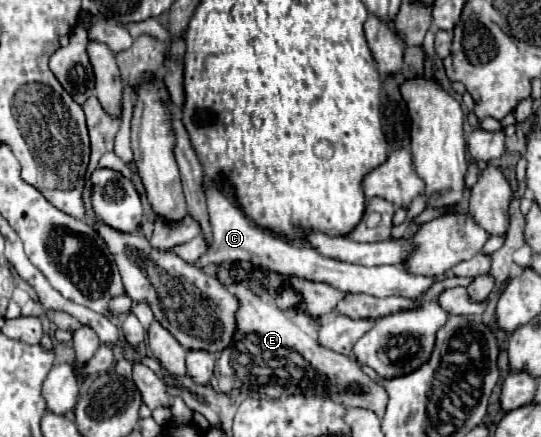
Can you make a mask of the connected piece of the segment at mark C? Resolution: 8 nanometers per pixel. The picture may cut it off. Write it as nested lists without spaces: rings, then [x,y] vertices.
[[[211,185],[207,187],[207,207],[209,207],[209,219],[211,219],[211,229],[213,229],[213,245],[205,255],[201,255],[195,265],[197,267],[207,267],[207,265],[229,265],[233,261],[233,267],[229,269],[231,277],[237,279],[239,283],[249,283],[249,289],[257,295],[265,295],[265,283],[267,283],[267,269],[281,273],[281,275],[291,275],[307,281],[317,281],[317,283],[327,283],[339,291],[349,291],[349,293],[367,293],[375,297],[389,297],[389,295],[401,295],[401,297],[417,297],[419,293],[425,293],[437,279],[431,277],[421,277],[421,275],[411,275],[405,265],[377,265],[377,267],[365,267],[365,265],[353,265],[353,263],[341,263],[337,259],[321,257],[317,251],[307,249],[307,247],[293,247],[281,239],[275,239],[261,229],[253,227],[241,209],[237,209],[225,195],[221,195],[219,189],[213,189]]]

